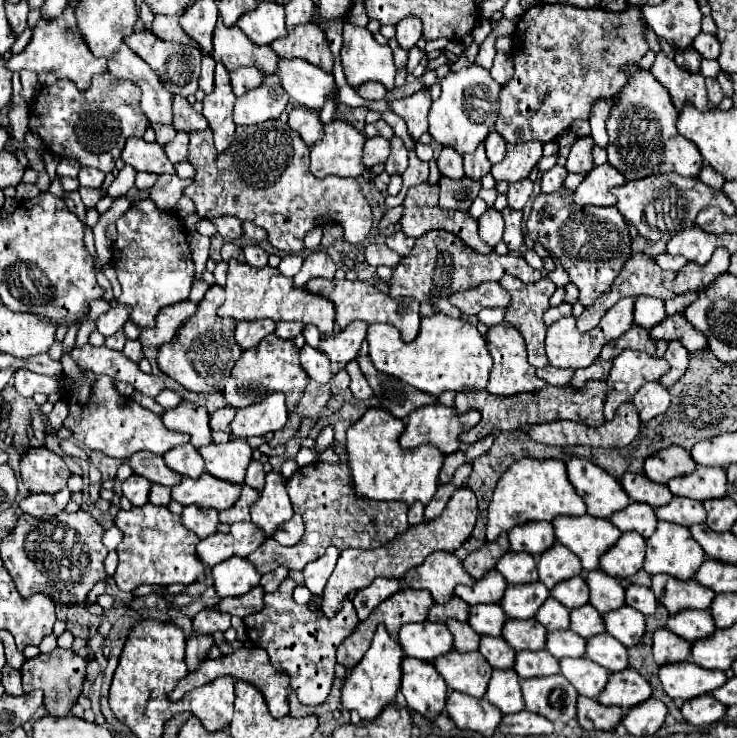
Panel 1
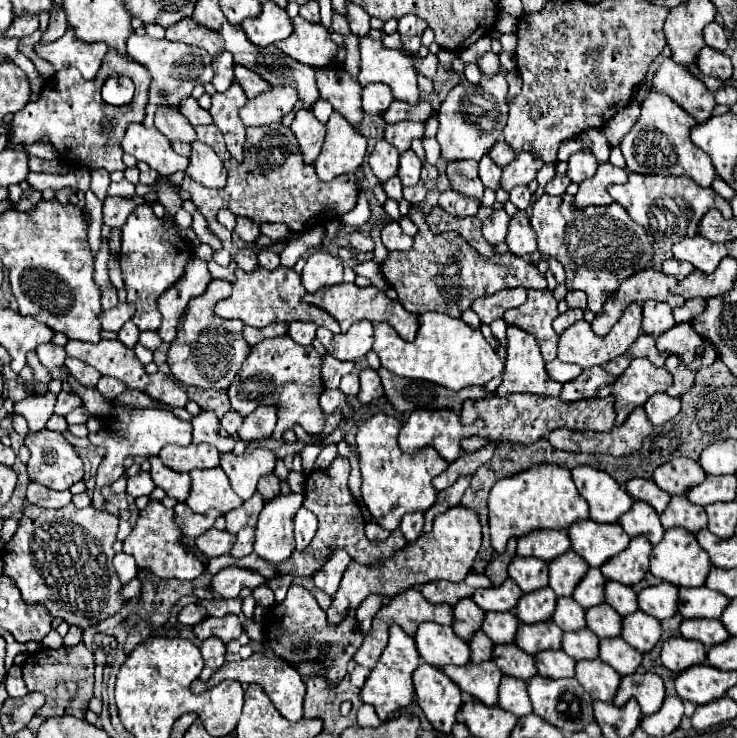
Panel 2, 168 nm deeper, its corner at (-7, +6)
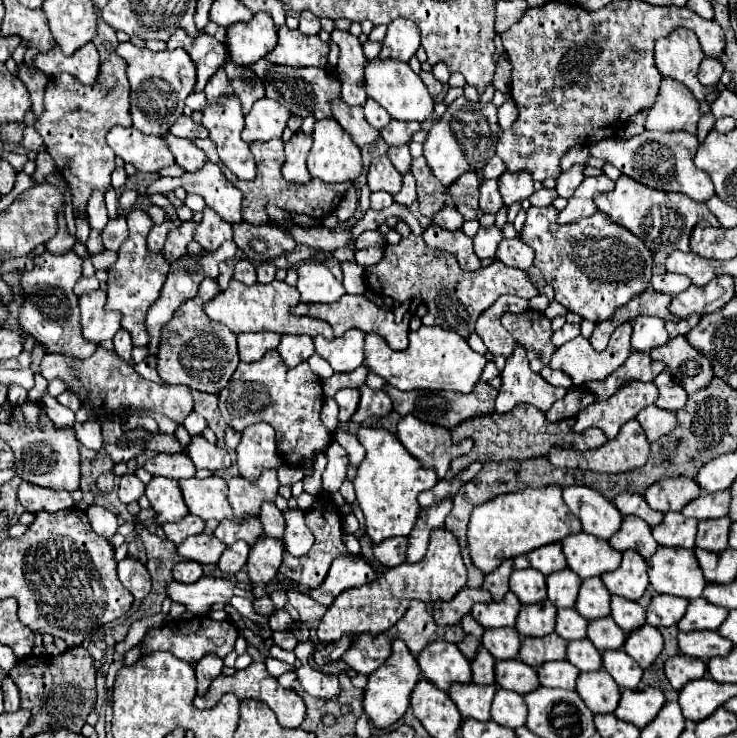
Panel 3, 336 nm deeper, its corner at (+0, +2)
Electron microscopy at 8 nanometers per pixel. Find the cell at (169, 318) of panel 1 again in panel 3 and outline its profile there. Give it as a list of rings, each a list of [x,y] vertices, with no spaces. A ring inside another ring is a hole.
[[[226,241],[226,243],[220,245],[216,251],[202,251],[202,253],[196,253],[196,255],[192,255],[192,253],[182,255],[182,257],[202,257],[202,259],[198,259],[198,261],[192,261],[192,259],[178,259],[176,263],[170,265],[170,273],[168,273],[168,279],[166,279],[166,283],[164,283],[164,289],[162,289],[160,299],[158,299],[156,305],[152,305],[152,307],[148,309],[148,313],[146,313],[146,325],[148,325],[148,335],[150,335],[148,355],[154,355],[154,353],[158,351],[160,331],[162,331],[164,323],[166,323],[168,319],[172,319],[174,311],[176,311],[186,299],[192,299],[192,297],[198,293],[198,285],[200,285],[202,279],[206,277],[206,271],[204,271],[204,269],[208,269],[208,267],[214,267],[214,269],[216,269],[216,265],[218,265],[216,261],[228,261],[228,259],[234,257],[234,253],[236,253],[234,241]]]

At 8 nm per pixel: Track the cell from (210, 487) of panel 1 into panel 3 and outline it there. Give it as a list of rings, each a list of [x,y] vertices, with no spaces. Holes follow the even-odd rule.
[[[208,477],[208,479],[184,479],[178,481],[184,503],[188,505],[190,513],[200,517],[202,521],[208,519],[232,519],[232,507],[228,505],[228,485],[222,477]]]

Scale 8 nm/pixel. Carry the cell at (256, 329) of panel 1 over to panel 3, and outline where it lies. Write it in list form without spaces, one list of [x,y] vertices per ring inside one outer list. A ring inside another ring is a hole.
[[[271,331],[240,333],[238,335],[240,361],[246,361],[246,363],[260,361],[264,353],[276,349],[278,343],[280,343],[280,335]]]

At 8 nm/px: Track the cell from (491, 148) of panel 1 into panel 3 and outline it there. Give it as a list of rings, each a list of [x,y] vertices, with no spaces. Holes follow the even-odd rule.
[[[494,155],[494,157],[488,161],[488,165],[482,169],[482,177],[484,177],[484,179],[498,179],[504,171],[506,171],[504,163],[500,161],[500,157]]]

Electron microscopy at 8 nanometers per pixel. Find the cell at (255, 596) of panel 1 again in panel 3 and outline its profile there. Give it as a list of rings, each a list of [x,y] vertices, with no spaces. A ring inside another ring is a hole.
[[[270,597],[256,599],[252,605],[254,605],[254,611],[256,611],[258,615],[264,615],[264,617],[270,617],[270,615],[276,611],[276,607],[272,605],[272,599],[270,599]]]

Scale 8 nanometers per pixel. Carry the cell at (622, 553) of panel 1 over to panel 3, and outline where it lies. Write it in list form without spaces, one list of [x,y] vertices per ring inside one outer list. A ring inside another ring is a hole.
[[[630,549],[624,553],[622,565],[612,573],[604,573],[602,581],[612,595],[624,597],[628,601],[638,601],[650,585],[646,573],[646,559]]]

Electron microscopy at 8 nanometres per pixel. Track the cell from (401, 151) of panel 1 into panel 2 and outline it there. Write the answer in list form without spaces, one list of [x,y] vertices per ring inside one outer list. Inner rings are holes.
[[[407,149],[405,153],[401,153],[401,161],[399,161],[399,179],[401,183],[407,187],[407,185],[415,185],[421,177],[421,159],[413,153],[413,149]]]

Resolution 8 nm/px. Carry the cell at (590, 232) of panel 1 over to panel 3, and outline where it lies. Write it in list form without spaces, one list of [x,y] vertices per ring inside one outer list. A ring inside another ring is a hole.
[[[552,205],[530,207],[526,213],[526,223],[520,233],[520,239],[524,239],[526,245],[530,245],[536,251],[534,265],[542,271],[544,281],[552,285],[558,303],[578,313],[582,319],[600,323],[610,319],[614,311],[626,305],[632,297],[638,297],[648,289],[652,277],[652,253],[644,247],[644,243],[636,235],[612,223],[604,213],[596,213],[588,219],[580,219],[578,223],[570,223],[570,225],[558,225],[556,215],[558,211]]]

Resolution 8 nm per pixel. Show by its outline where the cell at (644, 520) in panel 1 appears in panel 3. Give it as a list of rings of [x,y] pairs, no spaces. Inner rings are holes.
[[[624,517],[620,533],[616,533],[608,543],[620,553],[634,549],[644,559],[652,557],[658,549],[656,541],[652,537],[652,529],[646,525],[646,521],[640,521],[640,517]]]

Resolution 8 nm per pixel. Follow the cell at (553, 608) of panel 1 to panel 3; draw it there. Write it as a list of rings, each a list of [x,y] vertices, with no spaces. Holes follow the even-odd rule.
[[[558,609],[556,617],[556,633],[566,641],[576,641],[586,637],[588,621],[580,617],[576,609]]]

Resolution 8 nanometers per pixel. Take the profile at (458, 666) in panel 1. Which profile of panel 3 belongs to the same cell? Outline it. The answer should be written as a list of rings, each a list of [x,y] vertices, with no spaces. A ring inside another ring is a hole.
[[[468,683],[468,685],[452,685],[448,695],[464,719],[488,721],[490,719],[490,701],[494,697],[494,691],[496,691],[494,685],[482,687],[476,683]]]

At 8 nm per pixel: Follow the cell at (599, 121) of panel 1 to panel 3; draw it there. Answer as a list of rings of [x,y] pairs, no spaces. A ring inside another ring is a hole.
[[[624,175],[616,181],[614,191],[596,193],[594,203],[600,213],[608,215],[614,223],[618,223],[620,227],[626,227],[630,233],[640,237],[652,253],[656,253],[656,251],[672,253],[676,249],[690,251],[690,247],[688,247],[690,233],[692,233],[694,225],[702,219],[708,221],[712,227],[718,227],[716,217],[708,211],[708,207],[704,203],[688,201],[688,197],[684,197],[680,193],[664,193],[664,191],[648,189],[648,187],[640,185],[638,181],[632,181],[630,177],[624,177]]]

